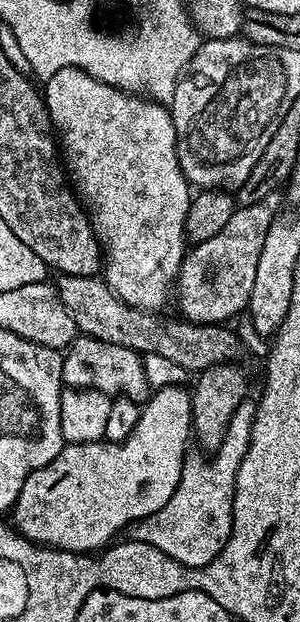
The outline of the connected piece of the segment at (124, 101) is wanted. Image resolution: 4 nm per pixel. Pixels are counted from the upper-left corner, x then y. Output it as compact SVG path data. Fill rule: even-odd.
M74 66L61 68L59 72L55 72L55 76L44 79L43 97L45 107L49 109L49 119L53 121L53 129L59 135L63 169L89 215L89 222L93 225L97 243L103 248L103 274L170 274L176 278L187 253L185 221L191 201L191 187L189 181L183 176L177 159L177 137L172 113L160 102L154 102L148 97L138 96L133 92L119 90L111 84L100 82L95 74L89 74Z

